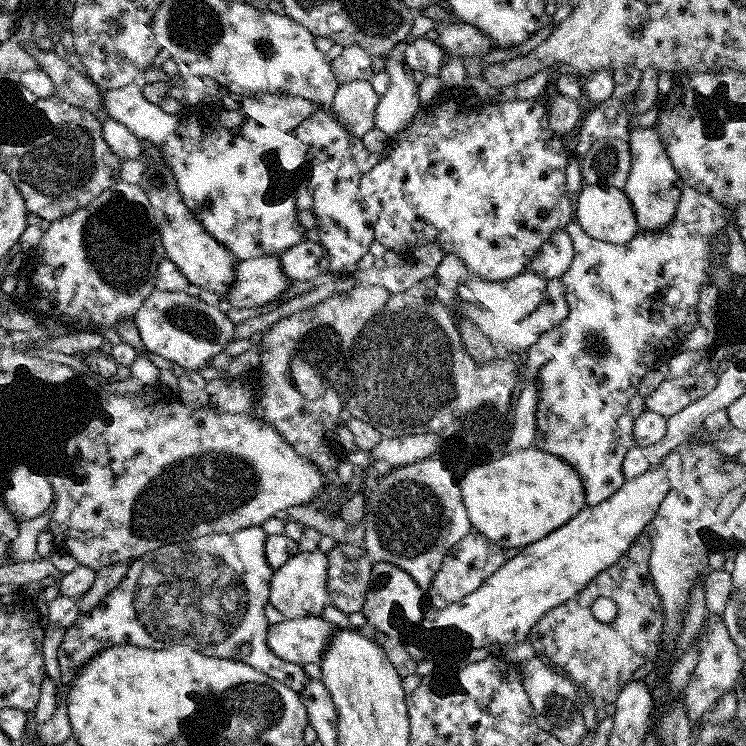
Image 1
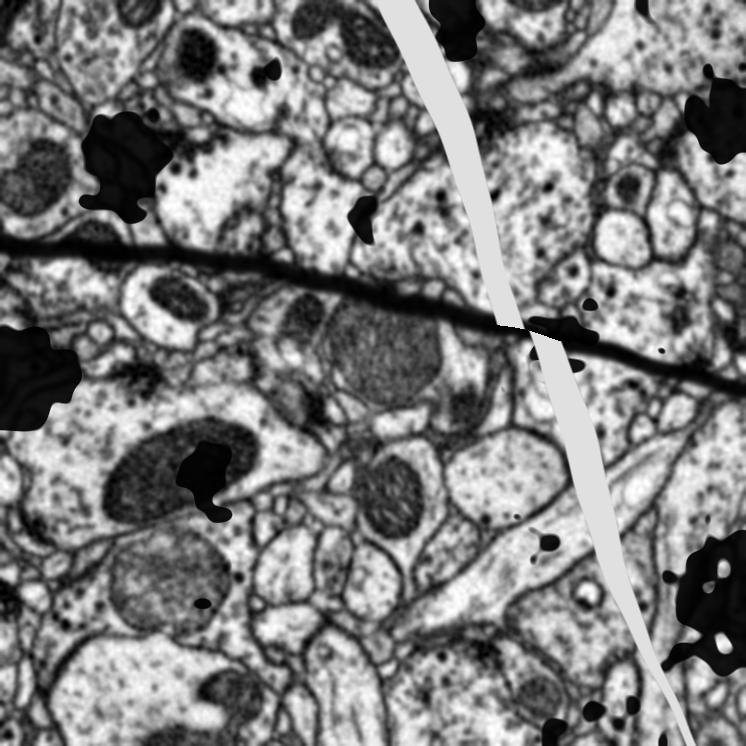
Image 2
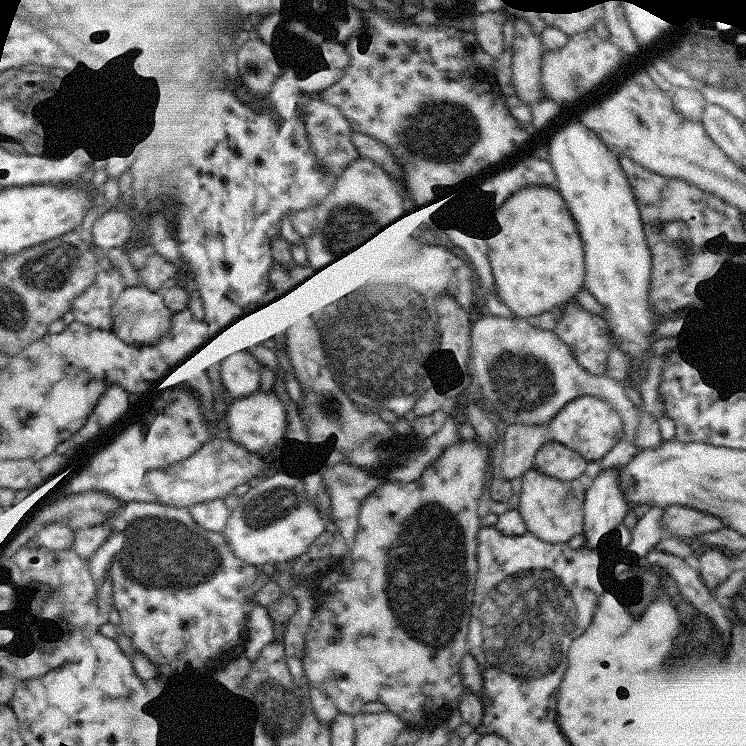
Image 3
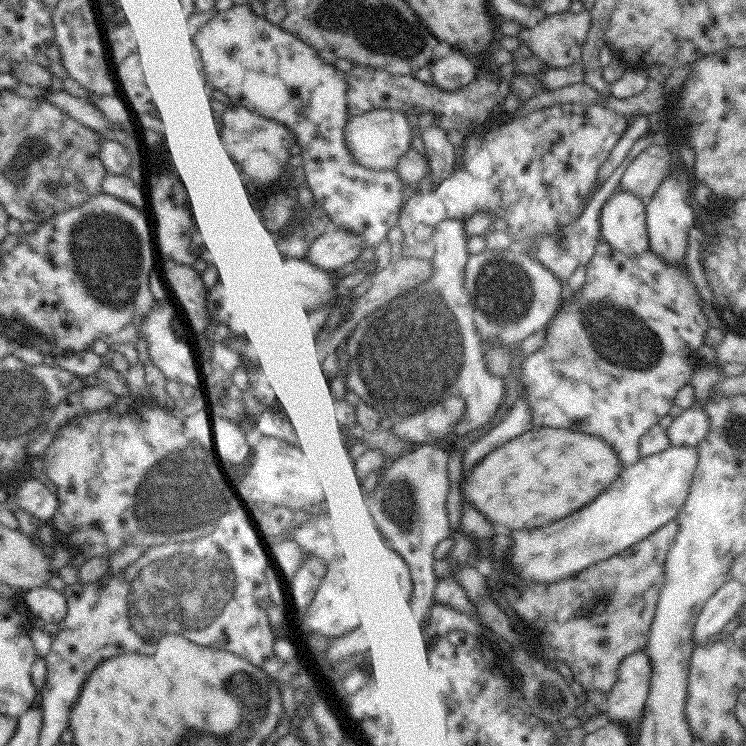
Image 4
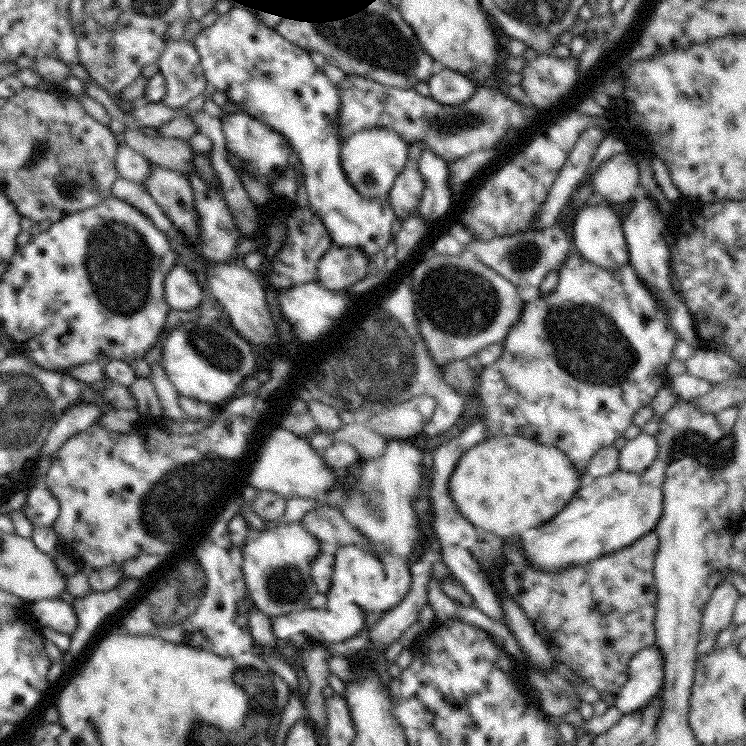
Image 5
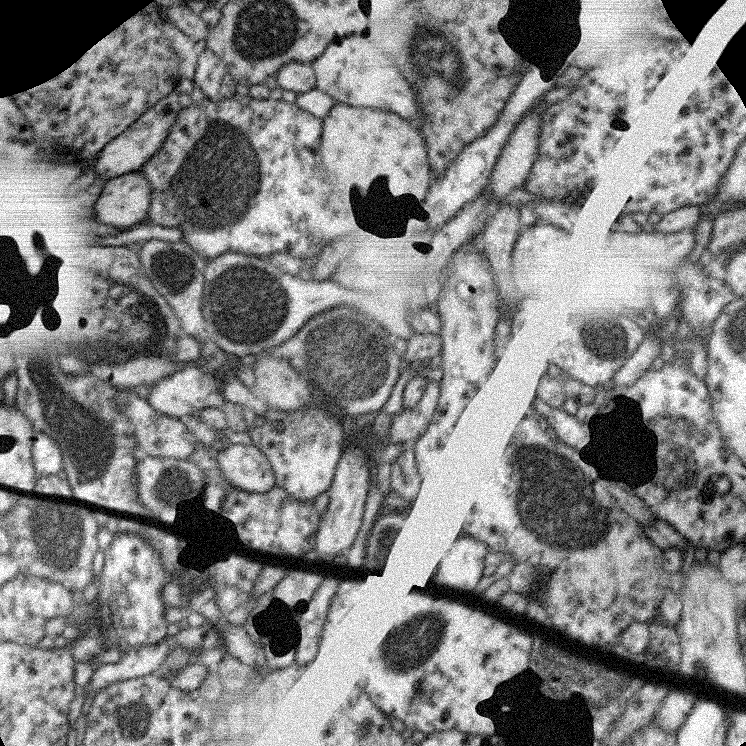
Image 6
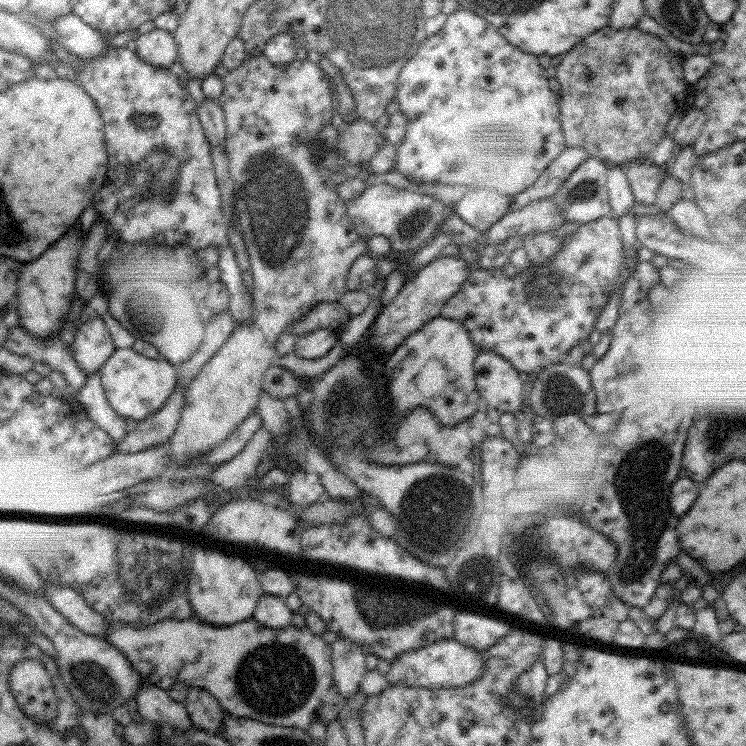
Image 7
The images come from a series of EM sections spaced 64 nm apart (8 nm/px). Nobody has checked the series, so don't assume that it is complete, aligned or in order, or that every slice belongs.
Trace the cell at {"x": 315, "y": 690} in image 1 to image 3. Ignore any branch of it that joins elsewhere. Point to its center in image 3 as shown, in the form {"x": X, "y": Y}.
{"x": 678, "y": 520}

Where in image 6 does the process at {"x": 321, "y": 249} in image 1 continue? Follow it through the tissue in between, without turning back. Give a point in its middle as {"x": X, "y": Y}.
{"x": 244, "y": 465}

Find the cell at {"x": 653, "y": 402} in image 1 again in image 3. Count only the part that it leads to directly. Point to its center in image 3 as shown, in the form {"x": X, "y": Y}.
{"x": 527, "y": 48}

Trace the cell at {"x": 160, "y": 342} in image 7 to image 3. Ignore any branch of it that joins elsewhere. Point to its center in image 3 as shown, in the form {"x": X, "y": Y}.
{"x": 554, "y": 511}

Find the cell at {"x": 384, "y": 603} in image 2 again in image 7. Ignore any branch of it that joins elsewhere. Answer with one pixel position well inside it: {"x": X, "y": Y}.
{"x": 134, "y": 386}

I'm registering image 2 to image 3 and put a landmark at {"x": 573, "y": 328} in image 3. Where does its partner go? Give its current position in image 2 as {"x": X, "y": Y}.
{"x": 455, "y": 536}

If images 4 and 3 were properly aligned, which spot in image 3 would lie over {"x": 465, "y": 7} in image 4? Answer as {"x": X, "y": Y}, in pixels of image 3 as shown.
{"x": 55, "y": 198}

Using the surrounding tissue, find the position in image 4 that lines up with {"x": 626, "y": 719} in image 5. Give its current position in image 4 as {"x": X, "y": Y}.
{"x": 619, "y": 721}

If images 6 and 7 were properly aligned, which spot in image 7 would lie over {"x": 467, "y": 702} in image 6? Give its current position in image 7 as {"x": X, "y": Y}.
{"x": 484, "y": 54}

